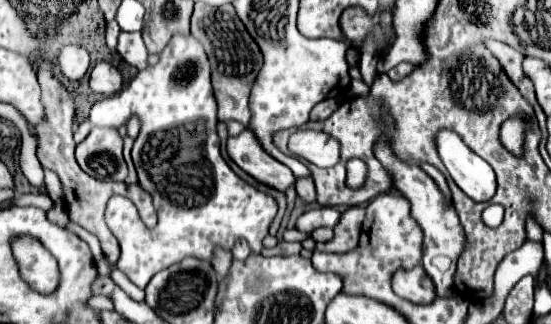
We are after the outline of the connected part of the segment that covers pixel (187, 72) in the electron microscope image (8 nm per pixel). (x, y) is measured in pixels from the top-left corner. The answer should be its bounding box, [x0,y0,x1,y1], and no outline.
[89,33,277,289]

